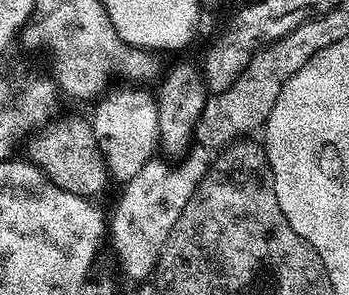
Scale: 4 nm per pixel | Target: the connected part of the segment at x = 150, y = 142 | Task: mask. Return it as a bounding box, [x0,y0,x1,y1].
[89,84,161,184]

